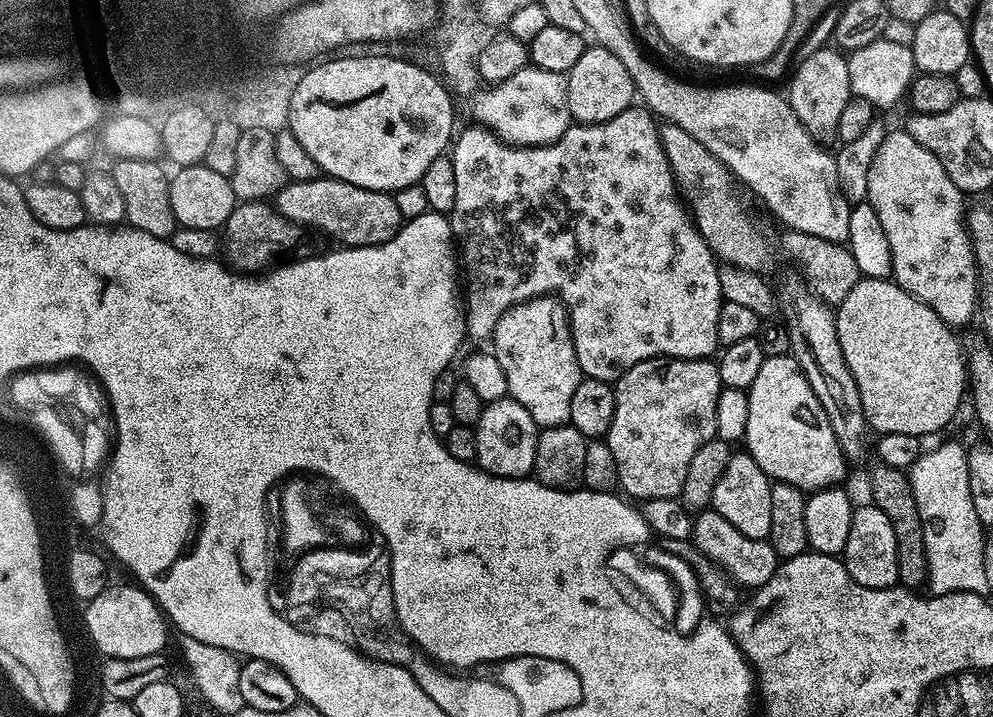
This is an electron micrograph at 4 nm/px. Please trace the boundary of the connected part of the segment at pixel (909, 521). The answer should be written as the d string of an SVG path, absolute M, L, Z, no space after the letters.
M875 465L868 484L872 487L871 503L876 505L894 526L894 542L898 546L898 581L903 587L920 590L925 587L928 578L928 563L926 562L926 542L922 534L922 518L918 514L918 502L914 502L912 481L901 469Z

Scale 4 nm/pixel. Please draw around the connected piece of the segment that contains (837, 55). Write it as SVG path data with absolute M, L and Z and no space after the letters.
M825 46L801 59L795 65L791 73L786 91L786 99L794 110L798 122L812 136L817 138L835 137L838 117L846 107L846 102L853 96L850 90L850 70L848 69L848 57L843 51L832 46Z

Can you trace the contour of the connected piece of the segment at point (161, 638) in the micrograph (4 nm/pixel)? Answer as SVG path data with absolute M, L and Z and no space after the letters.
M120 584L117 588L109 586L86 605L90 612L86 622L92 625L94 638L100 640L101 647L108 648L108 658L142 658L146 654L165 651L169 621L160 611L160 605L143 588L129 584Z

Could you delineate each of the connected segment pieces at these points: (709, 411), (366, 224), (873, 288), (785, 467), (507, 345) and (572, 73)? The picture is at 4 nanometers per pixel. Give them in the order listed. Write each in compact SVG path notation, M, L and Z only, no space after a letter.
M655 356L652 360L638 362L638 366L615 381L614 387L614 422L606 442L614 454L614 462L618 462L619 487L625 488L623 491L636 502L679 497L682 482L686 482L686 469L694 454L716 436L716 407L722 387L719 363L712 358L679 360L677 356Z
M331 178L285 183L274 197L274 207L295 224L308 230L317 228L349 248L365 248L390 242L390 238L398 234L402 223L393 193L366 190L362 186Z
M861 278L854 286L854 290L850 290L850 294L846 294L846 298L835 309L836 329L838 330L838 342L842 346L842 354L846 358L846 366L850 370L850 374L854 374L854 382L858 386L858 394L862 402L862 410L864 417L868 419L868 427L876 434L914 434L921 438L927 438L931 432L943 433L948 423L954 415L954 410L958 407L958 402L966 394L966 356L962 351L962 344L956 341L953 329L942 318L938 318L938 314L934 314L934 310L930 310L930 306L926 306L918 298L914 298L906 290L902 290L891 279L887 280L869 280Z
M765 356L762 368L758 370L758 376L752 387L747 389L747 393L750 422L746 422L744 435L746 451L754 458L754 462L758 462L758 466L762 466L768 477L781 484L801 488L805 494L845 483L843 480L846 458L838 446L838 438L834 438L834 430L830 430L830 418L826 418L826 410L822 410L822 402L818 402L818 394L814 394L795 356Z
M549 294L507 308L500 315L490 344L506 373L508 396L519 402L537 426L545 429L569 423L570 398L578 390L582 373L574 354L568 310L563 303Z
M602 46L587 47L566 75L567 108L573 121L577 123L600 124L602 121L608 121L622 110L631 107L635 101L635 84L627 73L626 66Z

